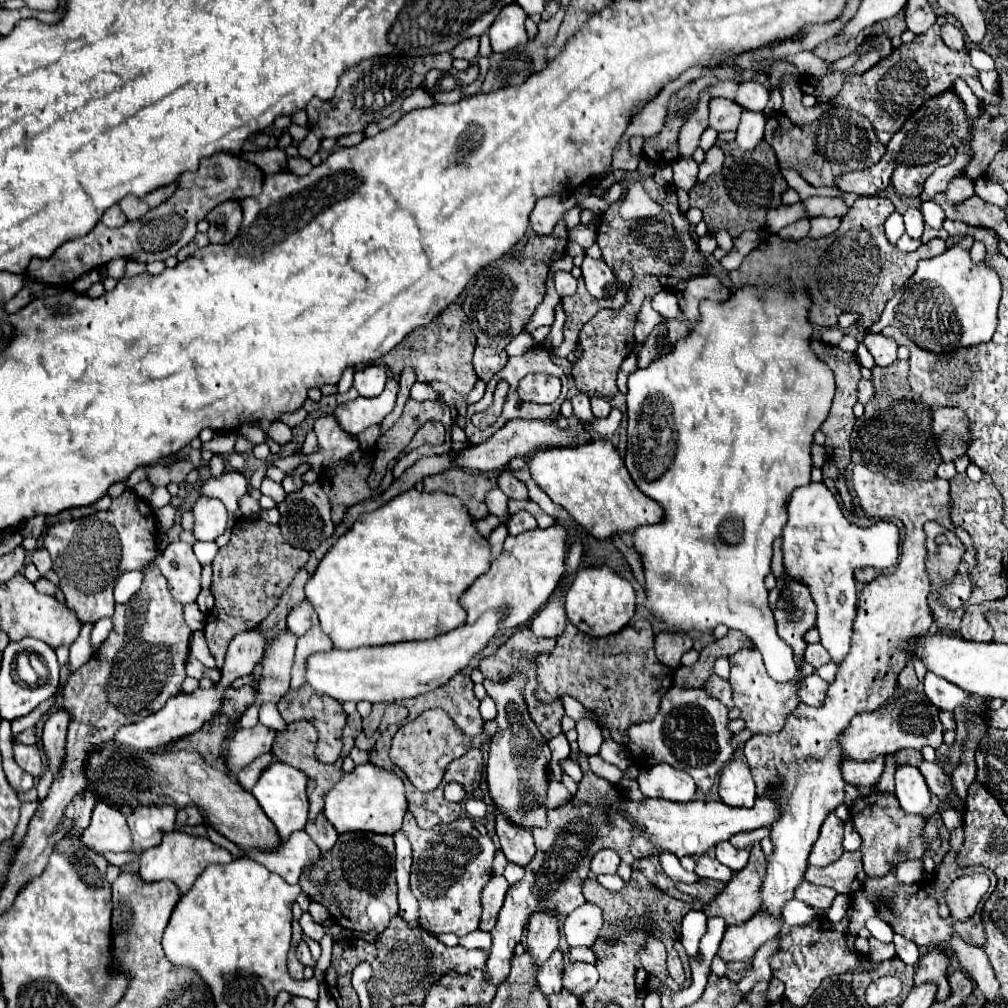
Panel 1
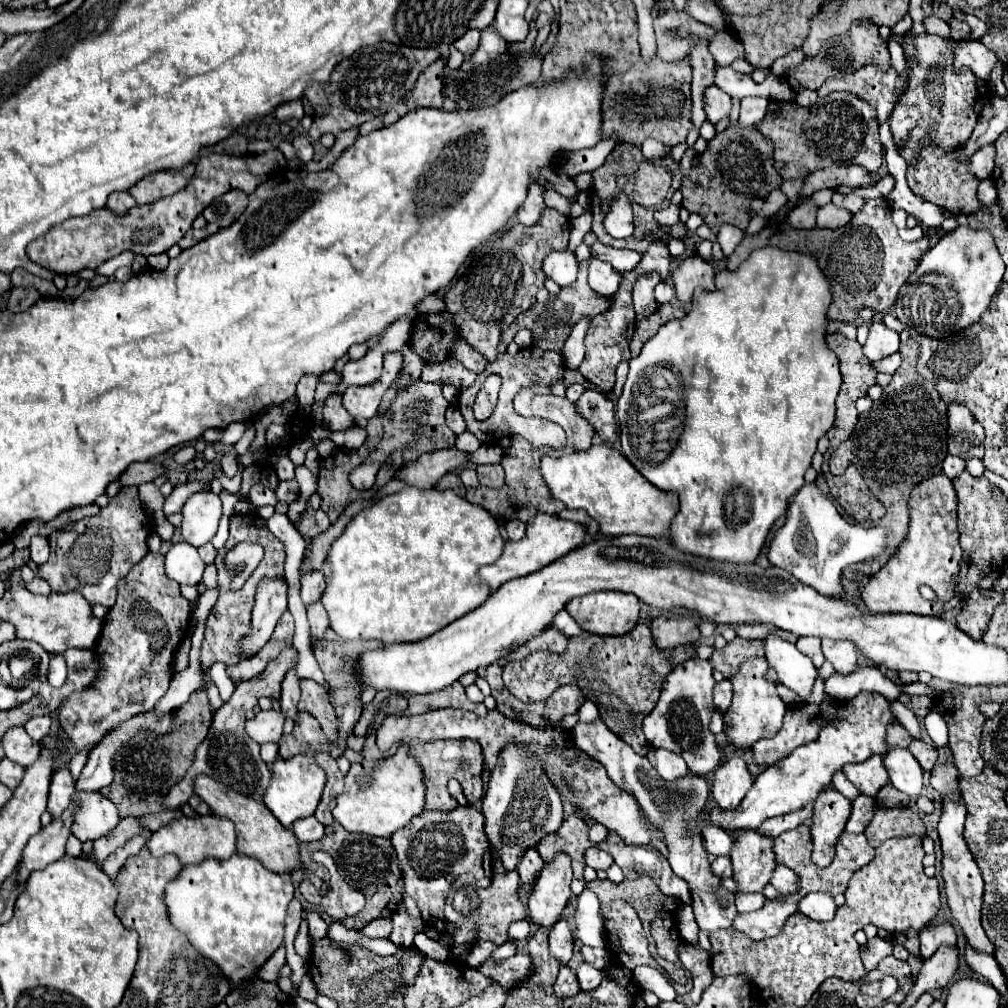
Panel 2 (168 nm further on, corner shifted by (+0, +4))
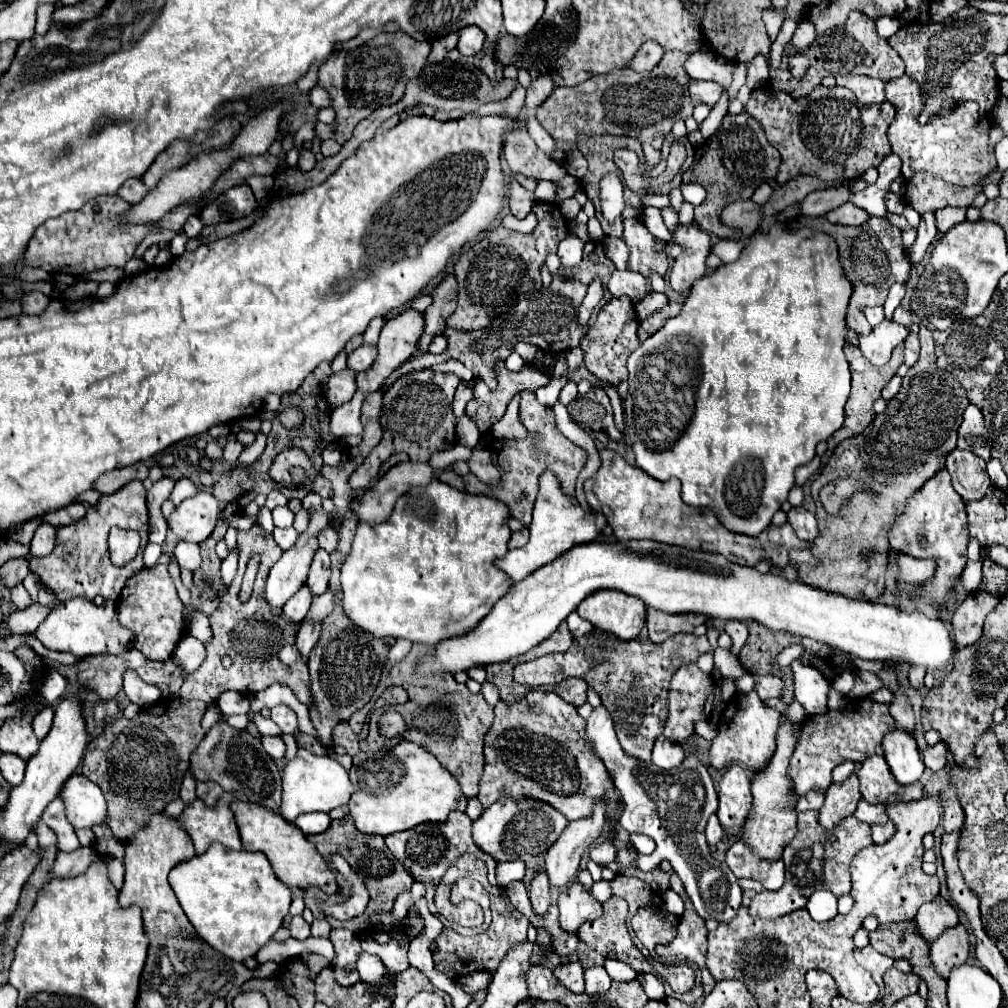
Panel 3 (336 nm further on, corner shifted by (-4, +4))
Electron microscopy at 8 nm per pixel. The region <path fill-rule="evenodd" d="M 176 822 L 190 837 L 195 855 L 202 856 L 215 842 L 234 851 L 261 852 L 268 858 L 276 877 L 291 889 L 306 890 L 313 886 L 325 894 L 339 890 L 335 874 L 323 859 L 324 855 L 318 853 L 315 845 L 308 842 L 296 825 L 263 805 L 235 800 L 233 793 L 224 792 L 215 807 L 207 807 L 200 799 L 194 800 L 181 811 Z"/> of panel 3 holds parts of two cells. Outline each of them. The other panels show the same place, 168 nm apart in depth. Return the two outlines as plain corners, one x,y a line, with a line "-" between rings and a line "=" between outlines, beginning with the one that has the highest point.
227,792
222,793
218,803
211,808
196,799
178,815
176,822
190,837
195,855
202,856
215,842
234,851
243,850
236,820
230,810
232,801
235,801
235,795
=
242,800
230,804
236,820
243,850
261,852
266,855
276,877
291,889
306,890
309,886
318,887
325,894
334,894
339,890
334,872
318,853
315,845
308,842
306,836
296,825
283,820
280,814
260,805

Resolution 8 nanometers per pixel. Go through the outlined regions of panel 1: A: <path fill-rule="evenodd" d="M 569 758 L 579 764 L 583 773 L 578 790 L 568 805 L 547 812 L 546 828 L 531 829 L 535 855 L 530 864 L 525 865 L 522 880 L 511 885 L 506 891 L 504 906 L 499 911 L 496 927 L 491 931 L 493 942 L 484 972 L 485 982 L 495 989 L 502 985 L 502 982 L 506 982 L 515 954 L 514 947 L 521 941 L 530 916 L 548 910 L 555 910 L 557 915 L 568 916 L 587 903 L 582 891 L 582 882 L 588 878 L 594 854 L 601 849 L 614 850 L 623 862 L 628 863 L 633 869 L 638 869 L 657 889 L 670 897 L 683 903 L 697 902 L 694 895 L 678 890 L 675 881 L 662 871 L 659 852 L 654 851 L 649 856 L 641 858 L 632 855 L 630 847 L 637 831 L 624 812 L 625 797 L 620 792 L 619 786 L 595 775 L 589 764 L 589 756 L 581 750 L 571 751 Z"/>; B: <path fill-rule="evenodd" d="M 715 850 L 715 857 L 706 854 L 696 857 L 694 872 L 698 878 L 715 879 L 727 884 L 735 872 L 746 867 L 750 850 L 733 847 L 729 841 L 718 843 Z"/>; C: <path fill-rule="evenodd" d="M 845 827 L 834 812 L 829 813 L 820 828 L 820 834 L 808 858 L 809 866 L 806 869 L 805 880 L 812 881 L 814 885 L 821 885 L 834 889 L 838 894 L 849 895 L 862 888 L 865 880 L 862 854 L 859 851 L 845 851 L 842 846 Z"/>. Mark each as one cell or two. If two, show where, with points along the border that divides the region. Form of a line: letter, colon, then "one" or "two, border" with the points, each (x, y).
A: one
B: two, border (715, 855), (717, 860), (734, 872)
C: two, border (844, 853), (823, 867), (809, 866)

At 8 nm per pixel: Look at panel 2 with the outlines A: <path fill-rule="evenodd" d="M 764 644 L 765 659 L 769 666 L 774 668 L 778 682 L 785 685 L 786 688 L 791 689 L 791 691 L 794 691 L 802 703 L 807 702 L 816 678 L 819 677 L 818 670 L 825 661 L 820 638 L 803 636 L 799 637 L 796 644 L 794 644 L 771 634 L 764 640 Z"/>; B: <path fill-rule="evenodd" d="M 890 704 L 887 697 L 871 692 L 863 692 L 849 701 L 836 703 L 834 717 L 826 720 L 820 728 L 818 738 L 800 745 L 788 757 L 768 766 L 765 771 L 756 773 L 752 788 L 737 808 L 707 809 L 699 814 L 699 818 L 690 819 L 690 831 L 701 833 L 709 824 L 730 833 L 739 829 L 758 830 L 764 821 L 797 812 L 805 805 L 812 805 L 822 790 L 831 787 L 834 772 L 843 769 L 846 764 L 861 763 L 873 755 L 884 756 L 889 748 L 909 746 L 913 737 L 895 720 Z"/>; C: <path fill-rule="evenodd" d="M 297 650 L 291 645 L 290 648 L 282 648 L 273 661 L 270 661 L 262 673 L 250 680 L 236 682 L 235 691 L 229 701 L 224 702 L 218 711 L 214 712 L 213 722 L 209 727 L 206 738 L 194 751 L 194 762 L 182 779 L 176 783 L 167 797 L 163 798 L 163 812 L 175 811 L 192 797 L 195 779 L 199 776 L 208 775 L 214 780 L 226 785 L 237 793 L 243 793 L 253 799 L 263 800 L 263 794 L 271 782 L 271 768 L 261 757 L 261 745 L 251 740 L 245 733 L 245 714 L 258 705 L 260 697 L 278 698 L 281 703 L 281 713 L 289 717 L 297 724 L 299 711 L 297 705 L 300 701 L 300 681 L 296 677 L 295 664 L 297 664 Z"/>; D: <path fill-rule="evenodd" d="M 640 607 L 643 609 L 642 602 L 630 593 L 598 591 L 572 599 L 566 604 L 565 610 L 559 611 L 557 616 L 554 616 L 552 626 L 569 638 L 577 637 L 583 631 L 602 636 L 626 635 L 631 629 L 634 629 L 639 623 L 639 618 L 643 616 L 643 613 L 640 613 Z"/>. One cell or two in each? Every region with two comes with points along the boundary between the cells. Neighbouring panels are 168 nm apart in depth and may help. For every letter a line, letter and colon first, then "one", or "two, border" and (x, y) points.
A: two, border (796, 644), (807, 656), (818, 668)
B: two, border (894, 719), (886, 728), (884, 736), (886, 748)
C: two, border (294, 668), (285, 675), (281, 682), (278, 698)
D: two, border (565, 609), (574, 620), (583, 630)

